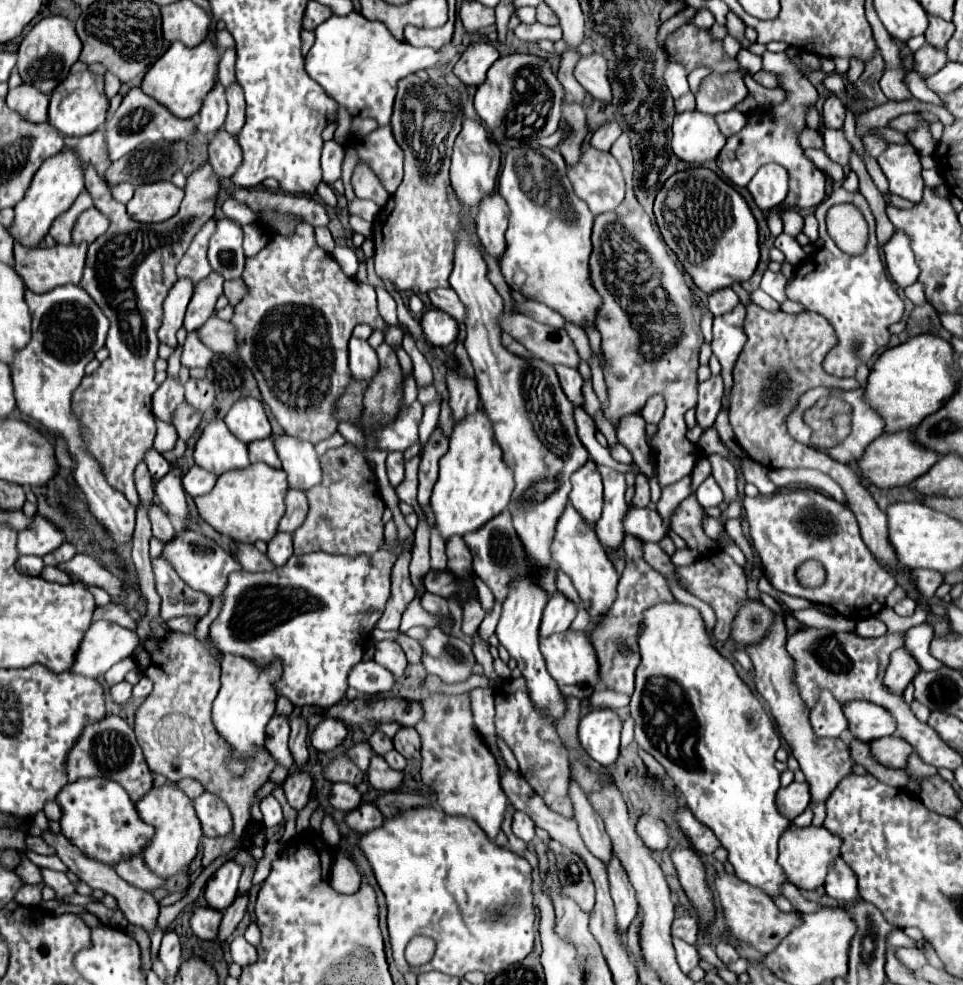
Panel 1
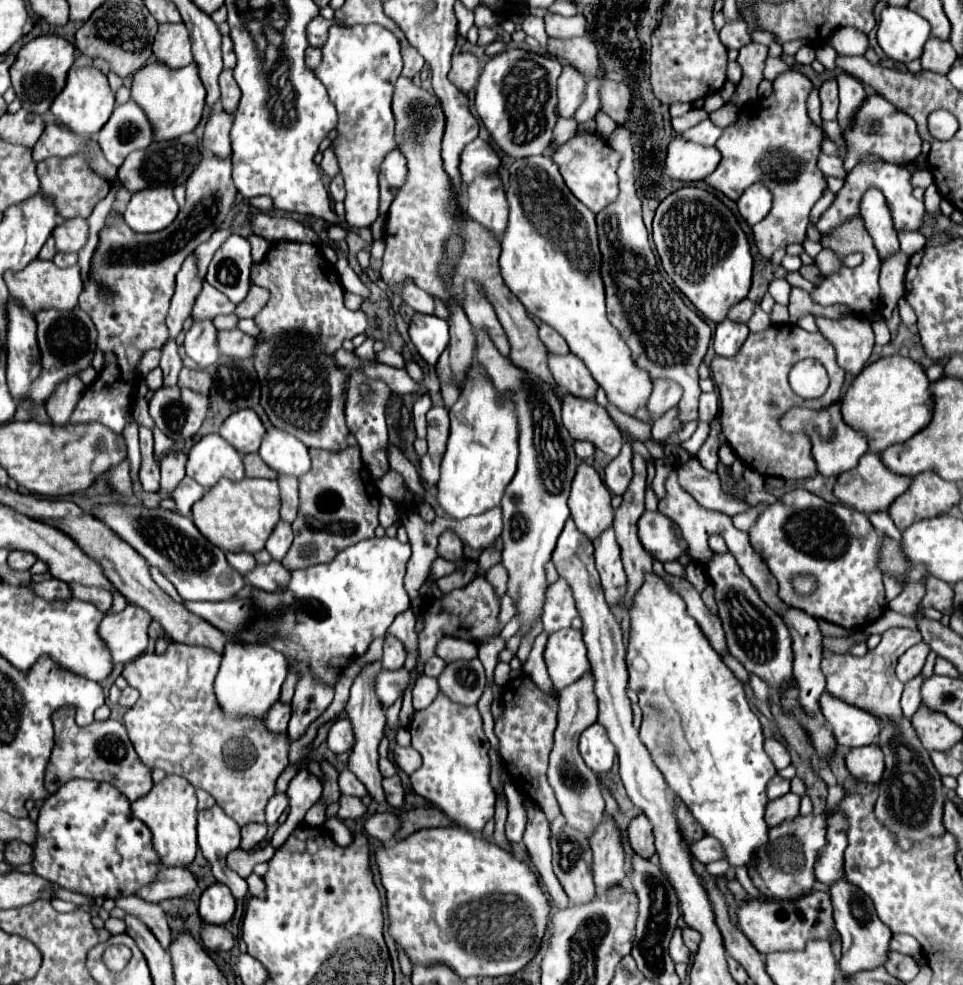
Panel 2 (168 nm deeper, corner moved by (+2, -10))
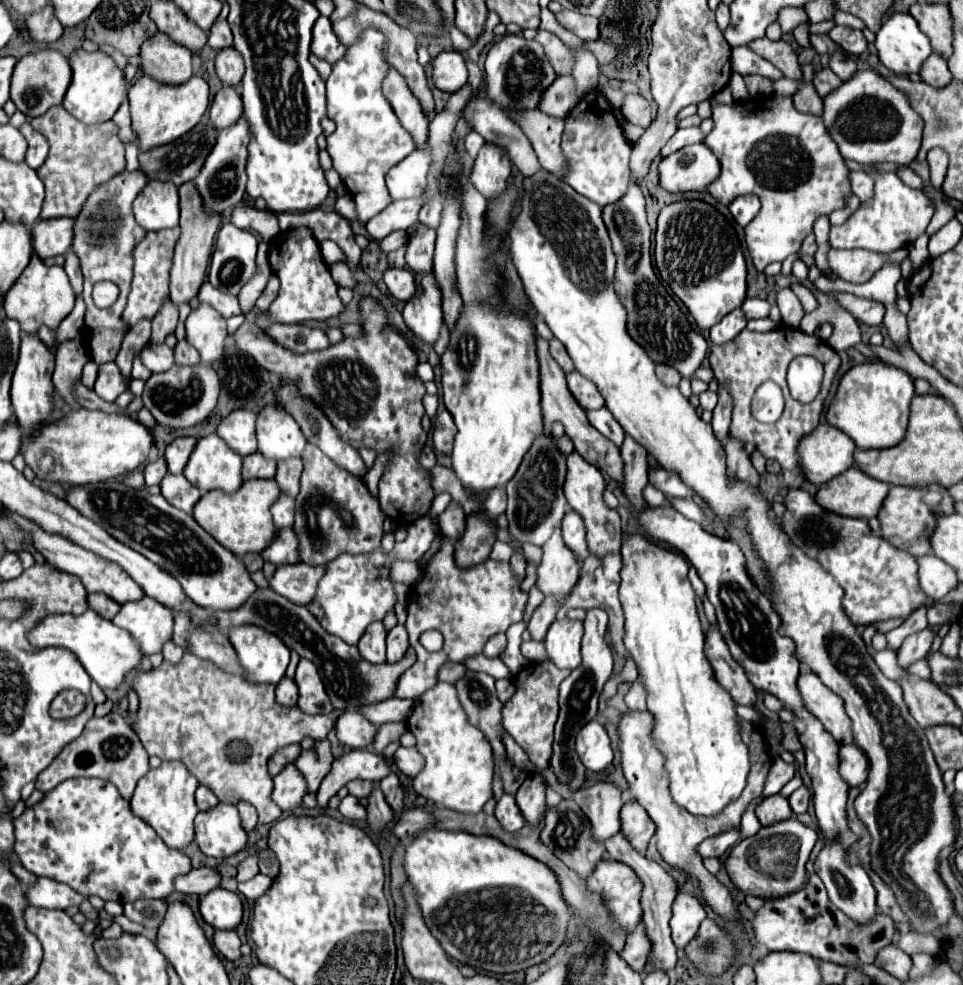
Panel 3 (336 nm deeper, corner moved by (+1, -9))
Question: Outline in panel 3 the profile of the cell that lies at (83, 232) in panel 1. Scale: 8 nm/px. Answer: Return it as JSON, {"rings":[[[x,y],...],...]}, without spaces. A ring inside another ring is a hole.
{"rings":[[[42,219],[30,227],[30,237],[34,237],[34,253],[40,259],[62,255],[72,245],[74,219]]]}

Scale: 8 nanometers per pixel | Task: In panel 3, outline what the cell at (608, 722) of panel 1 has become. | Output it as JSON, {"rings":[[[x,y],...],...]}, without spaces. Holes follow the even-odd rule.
{"rings":[[[588,721],[576,737],[576,753],[590,771],[602,771],[612,761],[610,737],[600,721]]]}

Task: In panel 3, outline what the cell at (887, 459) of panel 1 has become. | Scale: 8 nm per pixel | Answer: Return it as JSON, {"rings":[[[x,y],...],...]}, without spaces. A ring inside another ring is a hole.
{"rings":[[[850,467],[842,475],[820,485],[814,499],[822,509],[830,509],[830,513],[870,519],[876,517],[888,489],[888,483],[868,477],[858,467]]]}

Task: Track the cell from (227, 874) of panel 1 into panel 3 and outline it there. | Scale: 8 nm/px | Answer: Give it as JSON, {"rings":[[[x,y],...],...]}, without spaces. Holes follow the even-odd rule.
{"rings":[[[214,889],[200,897],[200,915],[214,929],[236,929],[242,921],[242,901],[238,893]]]}

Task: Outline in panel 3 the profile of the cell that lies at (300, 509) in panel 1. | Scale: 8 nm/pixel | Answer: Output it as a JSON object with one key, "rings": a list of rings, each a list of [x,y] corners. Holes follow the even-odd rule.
{"rings":[[[302,459],[278,461],[278,471],[274,479],[284,493],[296,497],[300,489],[300,473],[302,473]]]}

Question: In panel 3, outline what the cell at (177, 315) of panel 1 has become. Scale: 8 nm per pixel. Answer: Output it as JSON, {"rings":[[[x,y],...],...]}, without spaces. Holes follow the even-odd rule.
{"rings":[[[192,181],[184,183],[180,187],[180,237],[174,247],[174,263],[170,269],[170,297],[176,305],[180,305],[182,301],[190,301],[204,283],[206,267],[220,223],[222,223],[220,215],[210,215],[202,209],[202,197],[198,197],[196,185]]]}

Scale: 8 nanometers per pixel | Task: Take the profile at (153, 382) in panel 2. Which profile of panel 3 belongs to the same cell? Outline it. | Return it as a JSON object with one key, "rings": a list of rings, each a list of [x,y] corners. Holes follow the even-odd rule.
{"rings":[[[150,341],[140,351],[140,359],[152,373],[168,371],[174,365],[172,349],[168,345],[150,345]]]}

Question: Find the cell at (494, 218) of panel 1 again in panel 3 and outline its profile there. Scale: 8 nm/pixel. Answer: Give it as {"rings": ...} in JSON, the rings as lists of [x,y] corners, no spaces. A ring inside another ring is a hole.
{"rings":[[[488,141],[482,145],[476,165],[472,171],[472,183],[484,197],[496,197],[506,189],[506,181],[510,177],[510,157],[498,149],[498,145],[490,145]]]}

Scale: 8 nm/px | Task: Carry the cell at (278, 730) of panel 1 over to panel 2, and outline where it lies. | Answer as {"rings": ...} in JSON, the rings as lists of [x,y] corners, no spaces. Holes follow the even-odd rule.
{"rings":[[[277,702],[269,714],[265,716],[265,728],[273,734],[285,734],[287,732],[287,722],[291,716],[291,706]]]}

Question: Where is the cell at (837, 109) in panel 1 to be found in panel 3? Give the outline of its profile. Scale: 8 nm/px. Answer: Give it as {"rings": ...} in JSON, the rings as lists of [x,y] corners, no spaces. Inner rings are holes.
{"rings":[[[824,67],[824,69],[820,69],[820,71],[814,73],[814,81],[812,83],[814,83],[818,95],[826,97],[832,89],[836,89],[836,87],[842,85],[842,79],[838,75],[834,75],[830,67]]]}

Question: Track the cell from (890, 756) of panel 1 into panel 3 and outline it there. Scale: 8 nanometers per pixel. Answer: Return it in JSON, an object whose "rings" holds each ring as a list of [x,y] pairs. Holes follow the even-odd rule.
{"rings":[[[840,745],[838,751],[840,757],[840,777],[850,785],[850,787],[860,787],[868,779],[868,759],[864,751],[856,745]]]}

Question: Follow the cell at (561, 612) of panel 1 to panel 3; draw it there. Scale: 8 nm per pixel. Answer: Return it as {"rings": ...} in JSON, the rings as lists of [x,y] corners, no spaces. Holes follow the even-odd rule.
{"rings":[[[560,527],[554,529],[550,541],[542,545],[542,551],[536,583],[544,595],[556,595],[562,603],[580,577],[580,561],[570,553],[570,549],[566,549]]]}

